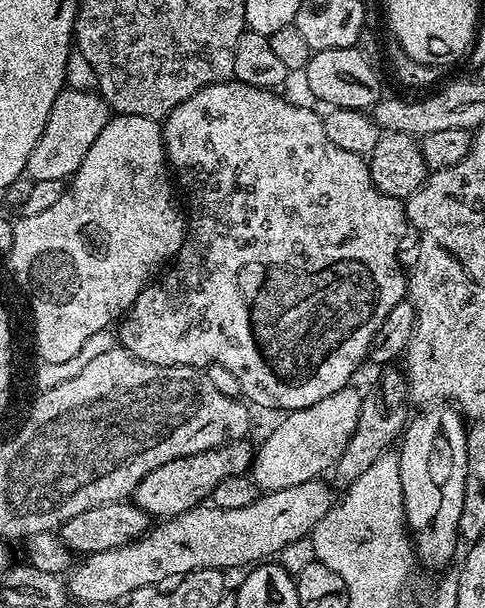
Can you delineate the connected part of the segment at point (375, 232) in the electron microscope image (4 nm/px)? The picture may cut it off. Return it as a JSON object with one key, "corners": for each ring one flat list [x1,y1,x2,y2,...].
{"corners":[[237,81,202,87,166,114,162,123,162,141,173,178,181,194,182,191,186,194,186,240,172,260,174,268,145,287,117,324,117,342,141,363,199,369,205,369,212,363,224,365,224,369,228,369,228,373,240,381,242,395,251,404,254,402,258,407,275,407,278,413,304,409,308,405,316,405,316,401,324,401,324,397,332,397,332,393,351,382,354,370,361,365,362,359,364,363,367,358,370,342,378,328,375,321,388,317,388,313,392,313,392,305,407,298,408,279,404,271,398,268,398,246,408,232,403,200,380,193,372,181,367,160,363,156,348,153,348,149,340,149,328,141,328,133,324,133,319,112,297,107,264,87,249,87]]}

